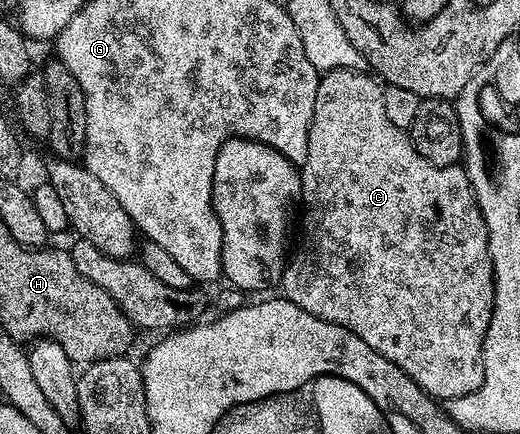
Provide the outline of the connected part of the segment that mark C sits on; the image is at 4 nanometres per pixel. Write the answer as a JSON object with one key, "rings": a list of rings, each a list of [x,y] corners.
{"rings":[[[328,70],[318,80],[316,108],[308,132],[308,156],[300,164],[300,173],[300,206],[306,211],[302,214],[302,243],[295,254],[293,251],[289,255],[282,271],[280,290],[285,298],[304,308],[304,312],[312,312],[312,316],[320,316],[320,320],[340,324],[340,328],[348,328],[348,332],[360,336],[360,340],[364,340],[368,348],[392,360],[396,368],[404,368],[404,372],[408,372],[408,376],[412,376],[412,380],[420,384],[423,392],[435,400],[463,398],[476,392],[476,388],[484,385],[482,345],[488,332],[488,324],[492,320],[494,268],[488,248],[488,228],[474,199],[465,169],[461,165],[437,166],[424,160],[424,156],[420,156],[420,152],[416,152],[416,148],[410,143],[409,133],[396,128],[396,124],[388,120],[388,112],[384,112],[382,86],[369,73],[361,70]]]}

